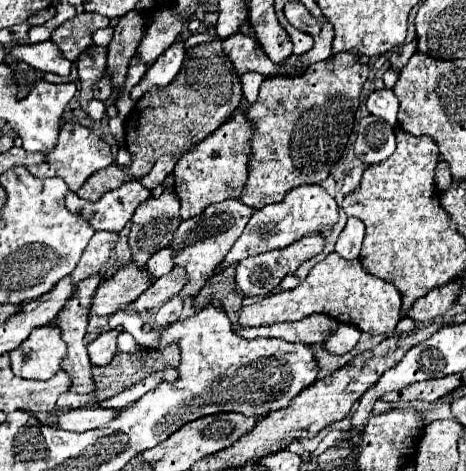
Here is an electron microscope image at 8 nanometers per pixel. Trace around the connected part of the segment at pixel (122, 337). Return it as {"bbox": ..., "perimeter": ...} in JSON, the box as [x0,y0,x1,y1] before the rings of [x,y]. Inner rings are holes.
{"bbox":[117,332,141,353],"perimeter":[[[122,332],[117,339],[117,347],[119,351],[126,353],[135,353],[141,349],[141,346],[136,343],[134,337],[128,332]]]}

